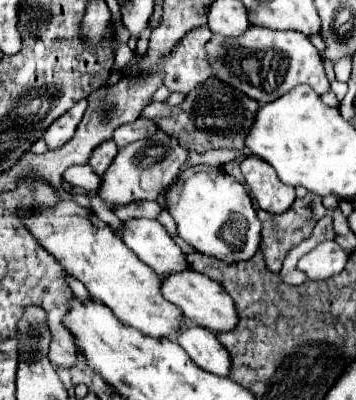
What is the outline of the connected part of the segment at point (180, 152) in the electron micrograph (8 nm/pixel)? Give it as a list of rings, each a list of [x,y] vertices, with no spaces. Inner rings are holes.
[[[159,130],[155,134],[155,142],[151,138],[139,140],[139,142],[133,142],[119,150],[115,160],[103,174],[97,194],[111,210],[117,206],[127,206],[131,202],[139,202],[139,200],[155,200],[161,194],[161,190],[171,184],[171,180],[179,172],[181,164],[187,162],[187,154],[189,152],[183,146],[179,146],[177,140],[169,138],[163,130]]]

